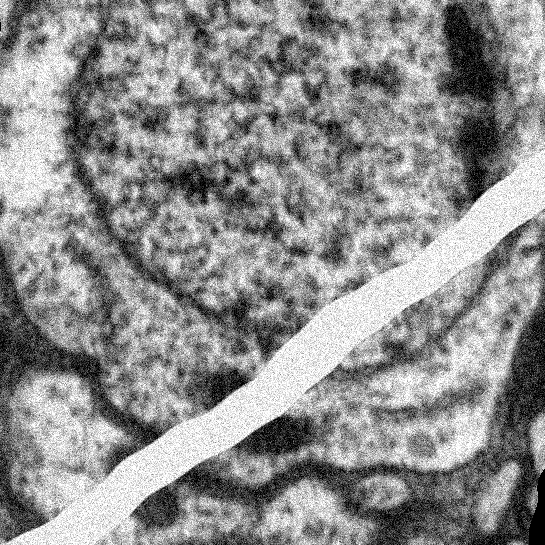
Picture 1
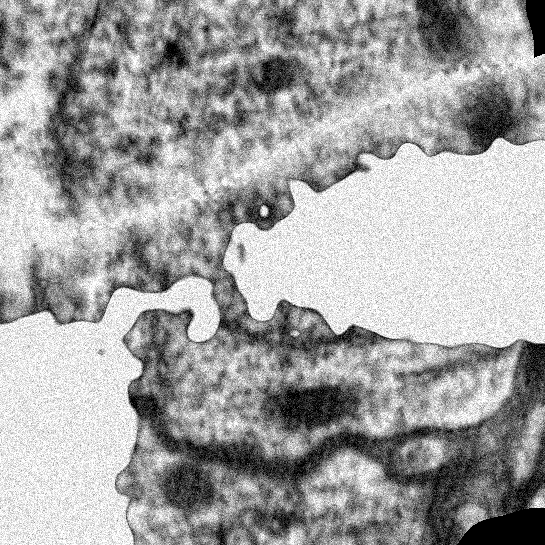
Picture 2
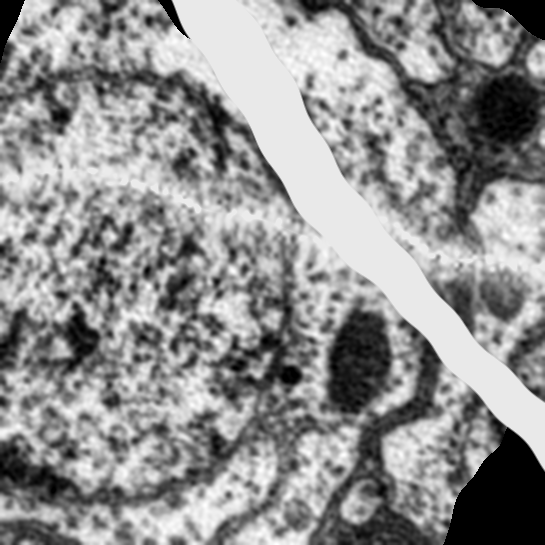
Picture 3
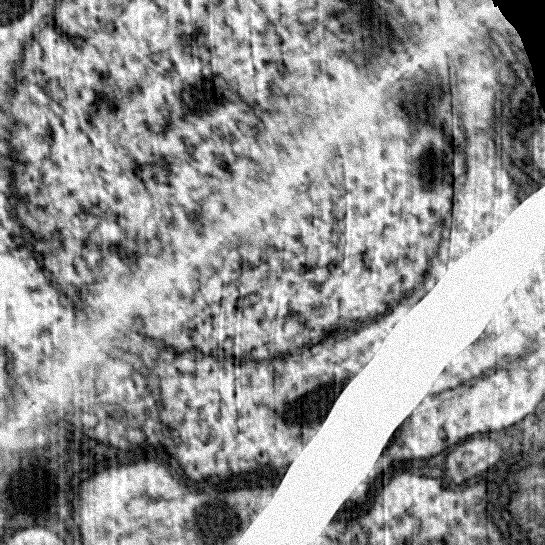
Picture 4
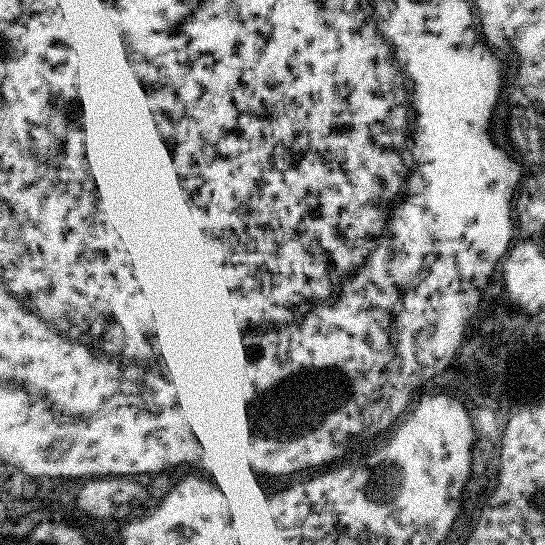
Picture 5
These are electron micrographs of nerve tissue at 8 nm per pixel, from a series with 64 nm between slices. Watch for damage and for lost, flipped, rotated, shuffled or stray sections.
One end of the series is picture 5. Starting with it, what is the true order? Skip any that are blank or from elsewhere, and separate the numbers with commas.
5, 3, 1, 2, 4

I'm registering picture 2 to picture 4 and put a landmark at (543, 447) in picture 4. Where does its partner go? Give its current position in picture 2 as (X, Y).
(496, 459)

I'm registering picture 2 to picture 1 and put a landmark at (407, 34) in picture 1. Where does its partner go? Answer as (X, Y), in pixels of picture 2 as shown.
(384, 33)

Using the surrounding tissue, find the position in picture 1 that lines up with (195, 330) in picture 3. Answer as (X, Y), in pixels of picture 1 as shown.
(263, 239)

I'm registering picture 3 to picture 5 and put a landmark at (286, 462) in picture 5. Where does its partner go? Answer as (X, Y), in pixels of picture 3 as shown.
(410, 387)

